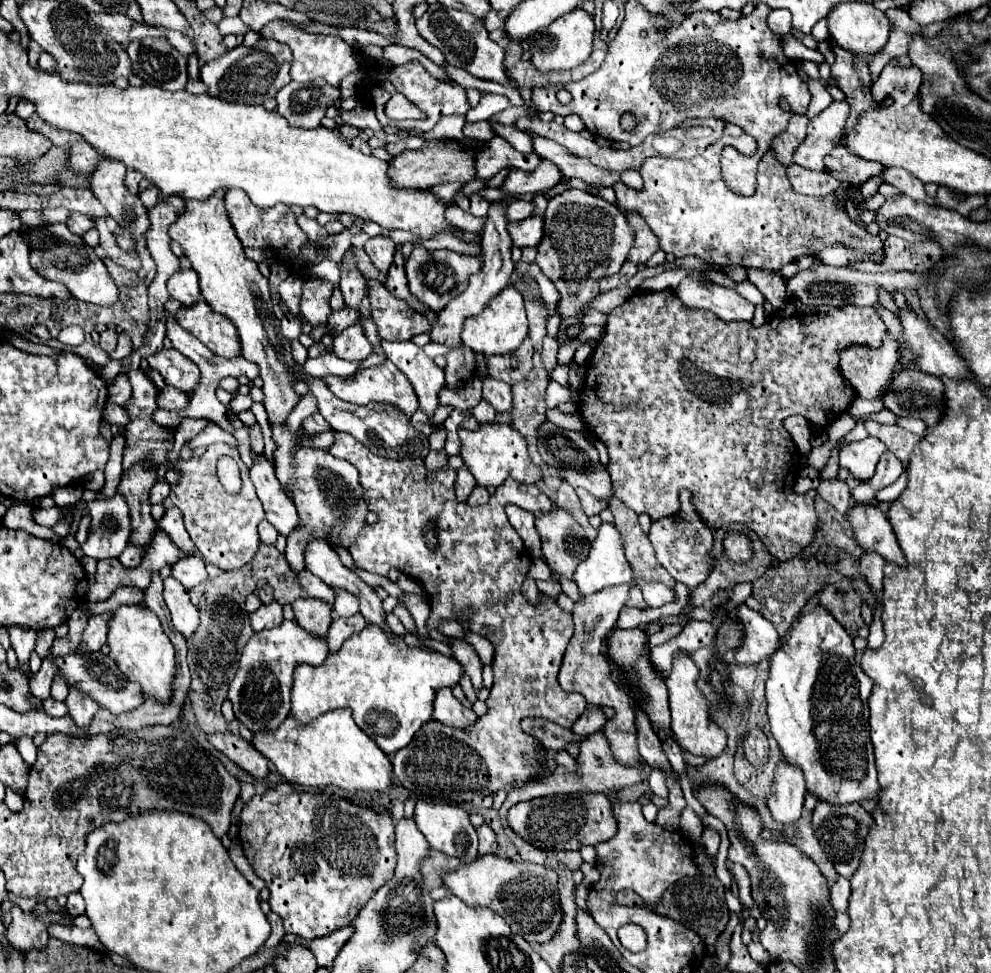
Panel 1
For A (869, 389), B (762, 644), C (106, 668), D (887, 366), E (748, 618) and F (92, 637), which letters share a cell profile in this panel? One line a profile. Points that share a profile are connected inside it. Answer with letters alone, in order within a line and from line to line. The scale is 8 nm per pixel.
A D
B E
C
F

